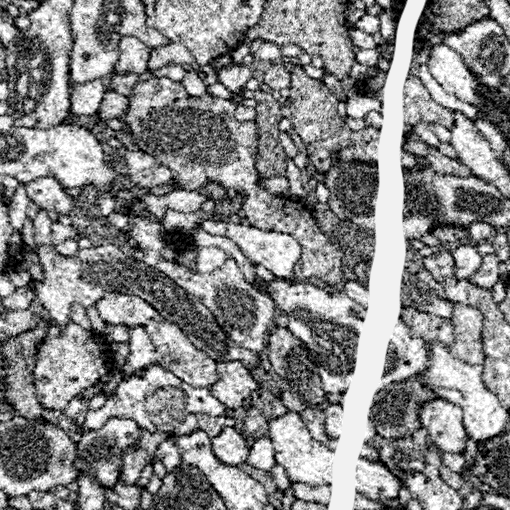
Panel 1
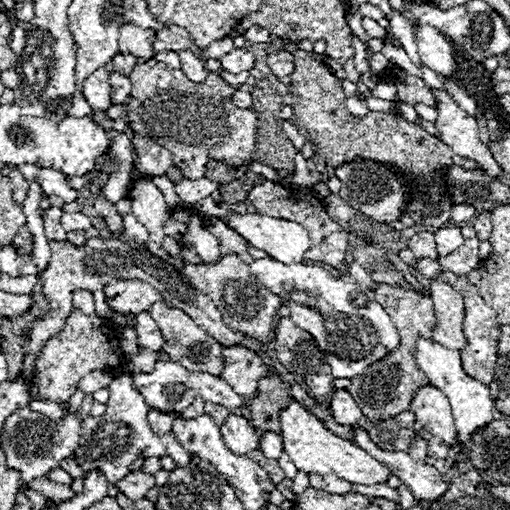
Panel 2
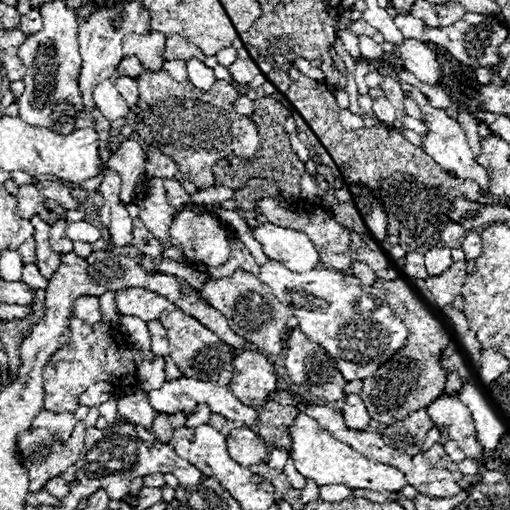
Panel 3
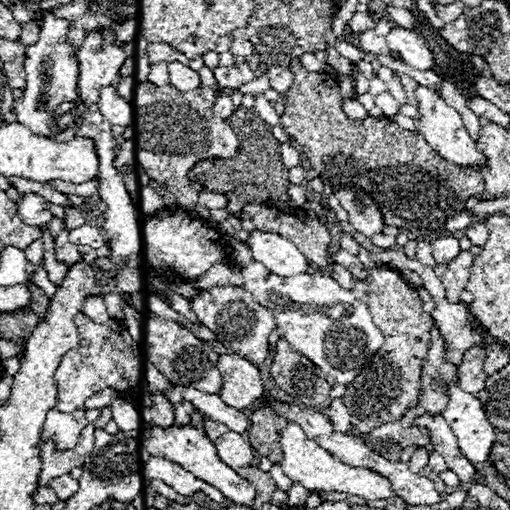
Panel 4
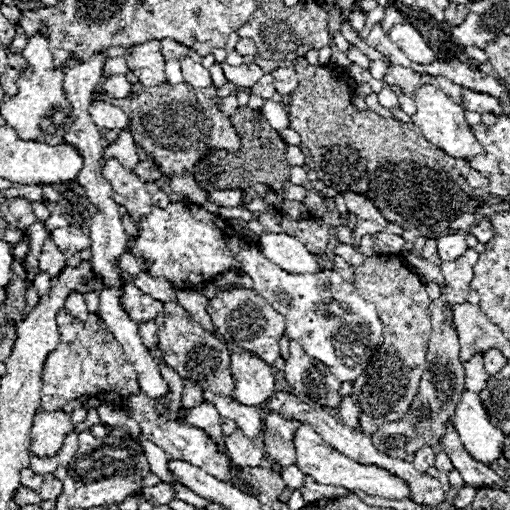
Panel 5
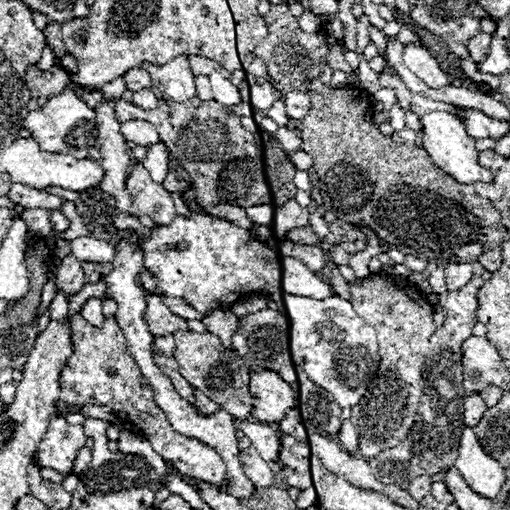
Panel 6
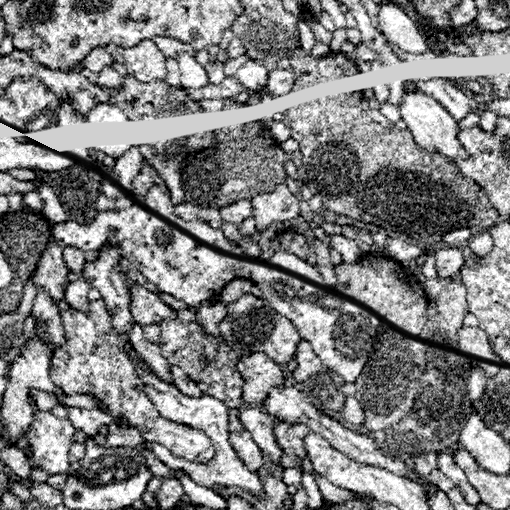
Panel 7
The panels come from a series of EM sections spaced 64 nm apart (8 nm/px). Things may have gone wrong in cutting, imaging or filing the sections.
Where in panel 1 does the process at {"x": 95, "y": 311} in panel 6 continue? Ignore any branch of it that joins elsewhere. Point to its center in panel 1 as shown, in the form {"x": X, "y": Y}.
{"x": 78, "y": 315}

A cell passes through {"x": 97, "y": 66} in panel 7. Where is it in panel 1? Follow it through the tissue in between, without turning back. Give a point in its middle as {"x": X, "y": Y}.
{"x": 122, "y": 83}

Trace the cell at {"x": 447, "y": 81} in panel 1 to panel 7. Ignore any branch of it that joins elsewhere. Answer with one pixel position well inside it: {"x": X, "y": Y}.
{"x": 396, "y": 26}

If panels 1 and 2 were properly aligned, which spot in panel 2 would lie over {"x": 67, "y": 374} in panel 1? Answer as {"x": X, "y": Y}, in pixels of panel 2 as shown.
{"x": 74, "y": 361}

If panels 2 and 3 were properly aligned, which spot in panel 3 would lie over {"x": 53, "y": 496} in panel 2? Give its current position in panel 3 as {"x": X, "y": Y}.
{"x": 58, "y": 509}

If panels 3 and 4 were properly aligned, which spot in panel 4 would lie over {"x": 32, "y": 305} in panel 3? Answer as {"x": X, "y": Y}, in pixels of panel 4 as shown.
{"x": 42, "y": 307}

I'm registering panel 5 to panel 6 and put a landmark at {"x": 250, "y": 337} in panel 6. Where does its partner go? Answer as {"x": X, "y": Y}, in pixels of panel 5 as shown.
{"x": 229, "y": 319}

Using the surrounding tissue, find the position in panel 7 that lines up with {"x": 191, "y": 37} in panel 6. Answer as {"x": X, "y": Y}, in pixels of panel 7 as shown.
{"x": 158, "y": 19}

